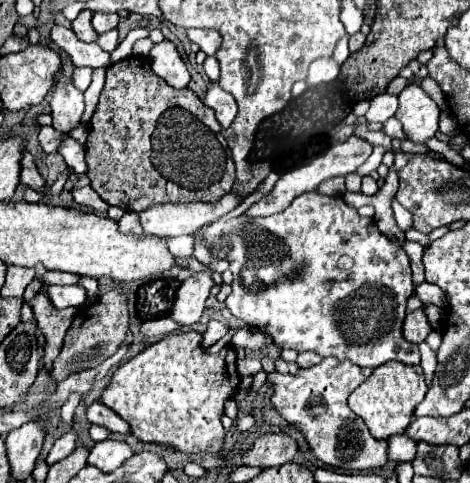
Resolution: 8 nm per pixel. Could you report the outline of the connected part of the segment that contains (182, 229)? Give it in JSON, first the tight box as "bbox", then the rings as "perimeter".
{"bbox":[140,191,242,237],"perimeter":[[[234,191],[220,197],[214,203],[164,203],[154,205],[140,213],[140,223],[144,233],[158,237],[178,237],[192,235],[198,227],[230,213],[242,203],[242,197]]]}

